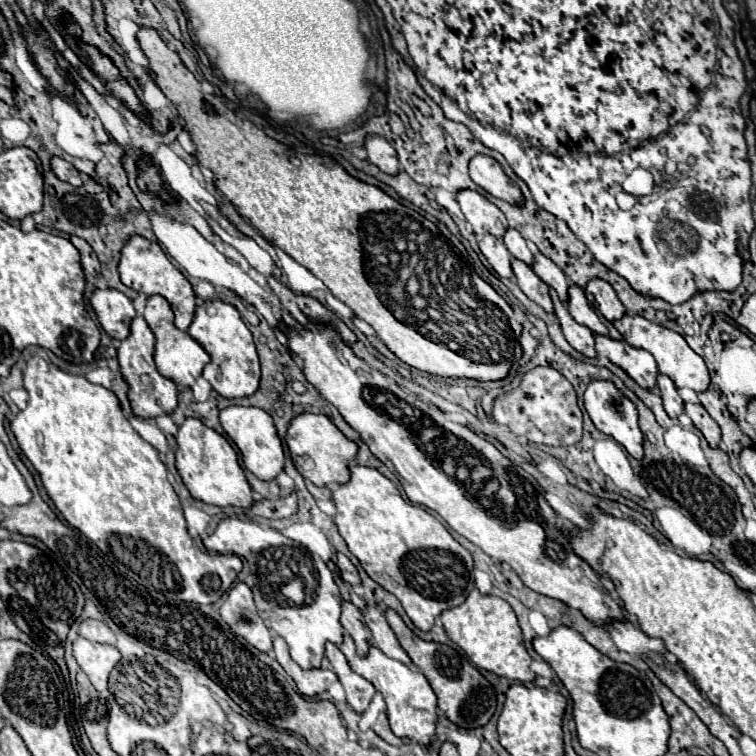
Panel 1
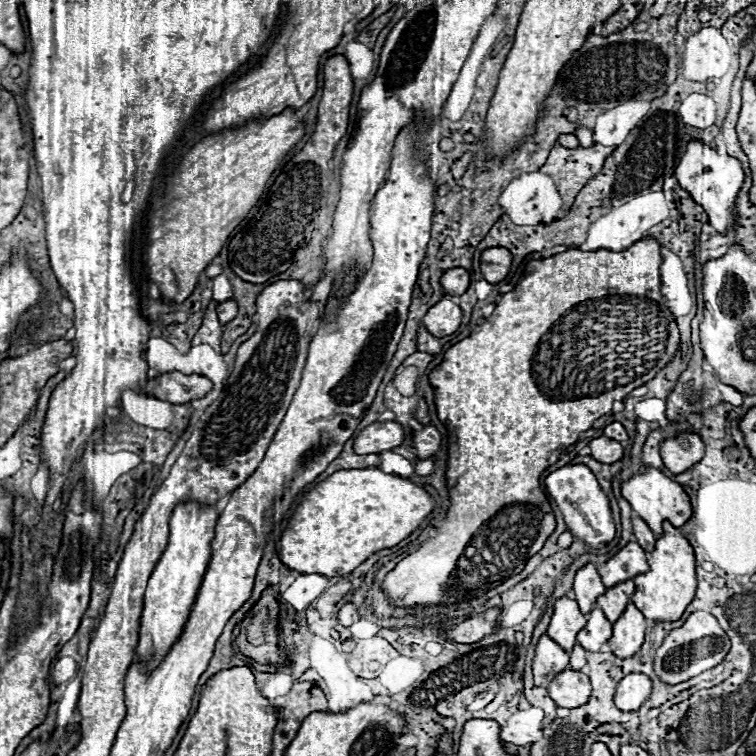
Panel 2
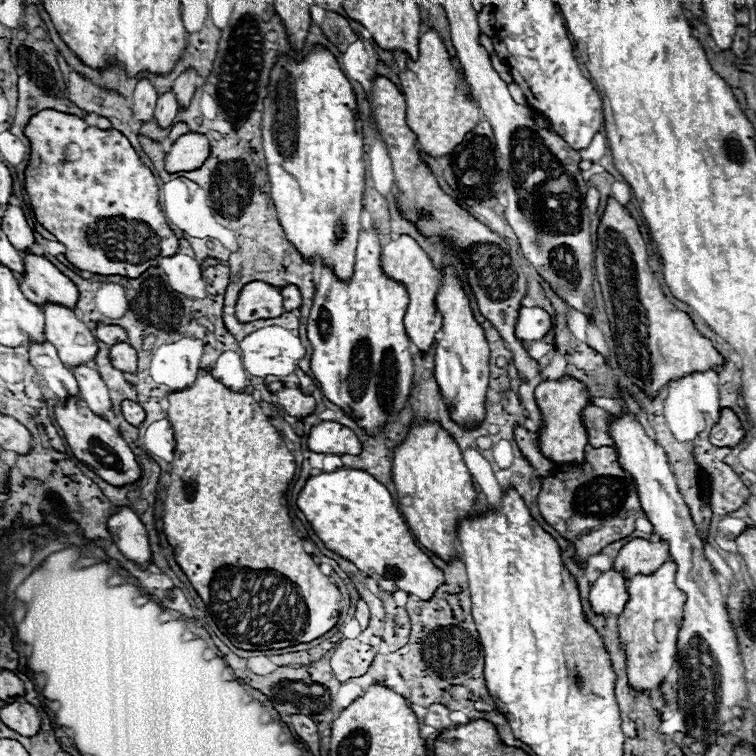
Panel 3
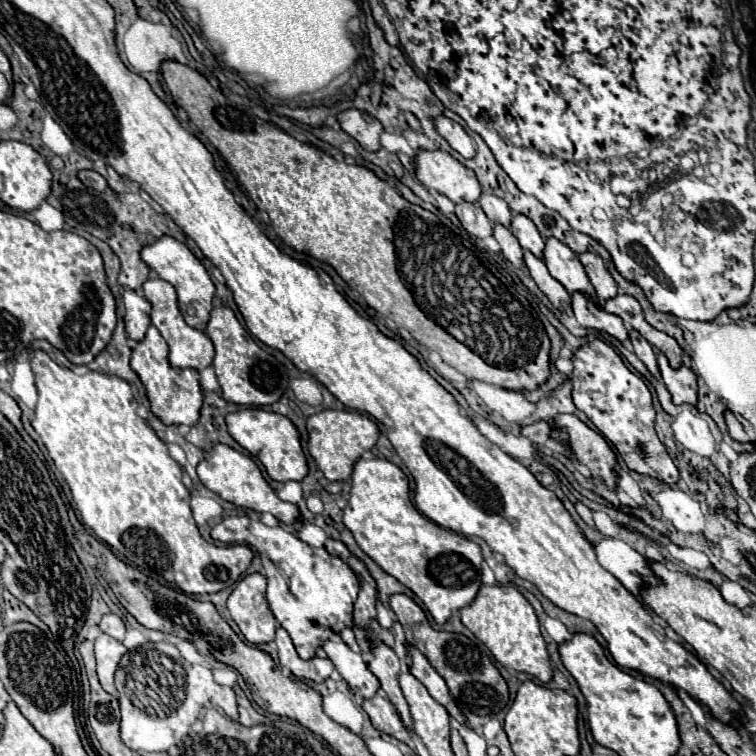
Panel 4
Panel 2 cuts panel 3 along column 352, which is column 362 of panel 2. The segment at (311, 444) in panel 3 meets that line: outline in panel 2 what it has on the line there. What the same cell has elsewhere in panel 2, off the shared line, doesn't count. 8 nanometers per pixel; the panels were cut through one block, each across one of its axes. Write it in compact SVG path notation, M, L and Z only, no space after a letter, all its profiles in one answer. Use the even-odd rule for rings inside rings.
M374 422L354 440L356 454L380 454L402 446L406 440L406 430L400 422Z

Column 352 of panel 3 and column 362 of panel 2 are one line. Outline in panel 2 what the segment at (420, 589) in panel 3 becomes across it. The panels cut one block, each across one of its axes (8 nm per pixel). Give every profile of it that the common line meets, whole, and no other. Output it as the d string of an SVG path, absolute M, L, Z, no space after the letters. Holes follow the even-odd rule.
M380 468L340 470L308 492L304 502L294 512L288 528L284 530L282 540L276 544L276 550L280 560L294 572L322 574L326 578L348 576L354 568L364 564L372 554L384 548L392 548L402 540L406 540L414 530L420 528L420 524L434 510L434 506L436 502L432 500L432 496L422 486L410 482L408 478L386 474Z

